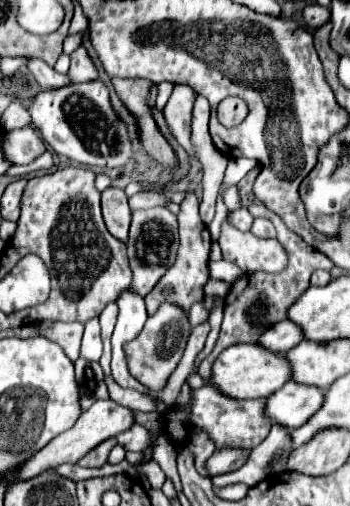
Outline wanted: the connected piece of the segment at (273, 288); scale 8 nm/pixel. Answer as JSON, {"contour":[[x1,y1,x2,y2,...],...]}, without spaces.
{"contour":[[253,203,249,207,251,215,253,217,265,217,269,219,275,229,277,229,277,239,279,243,283,245,287,257,289,257,289,263,287,267,281,271,281,273,245,273,241,275,239,279,235,279,235,283,231,285,231,291,229,295,225,297,225,307,223,307,223,323,221,323,221,333,219,333,219,339,213,347,213,351,199,363,199,369,197,373,203,377,203,379,209,379,211,375,211,365,213,361,217,359,217,355,231,347,231,345,237,345,237,343,255,343,257,337,269,329,271,325,275,325,277,321,283,321,285,315,287,315,287,309,289,305,293,305,301,295,303,291,309,287,309,277,313,271,317,269,325,269,325,271,331,271,333,267,333,261,329,257,325,257,323,253,319,253,317,249,313,249,311,245,307,245,297,233,289,231,285,227,285,223,281,221,281,217,277,217,271,209,267,209,263,203]]}

